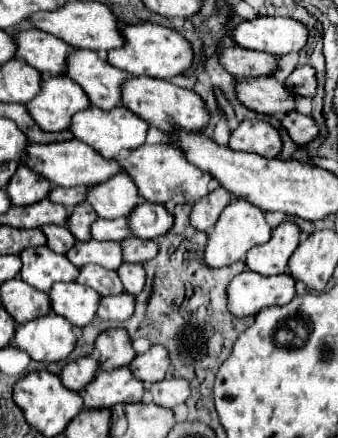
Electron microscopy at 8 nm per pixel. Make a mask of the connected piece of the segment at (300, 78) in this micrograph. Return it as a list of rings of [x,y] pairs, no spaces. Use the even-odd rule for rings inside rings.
[[[310,65],[296,67],[296,69],[292,71],[292,75],[286,79],[286,87],[288,87],[292,93],[296,93],[296,95],[314,97],[314,95],[316,95],[316,87],[318,87],[316,69],[312,69]]]

